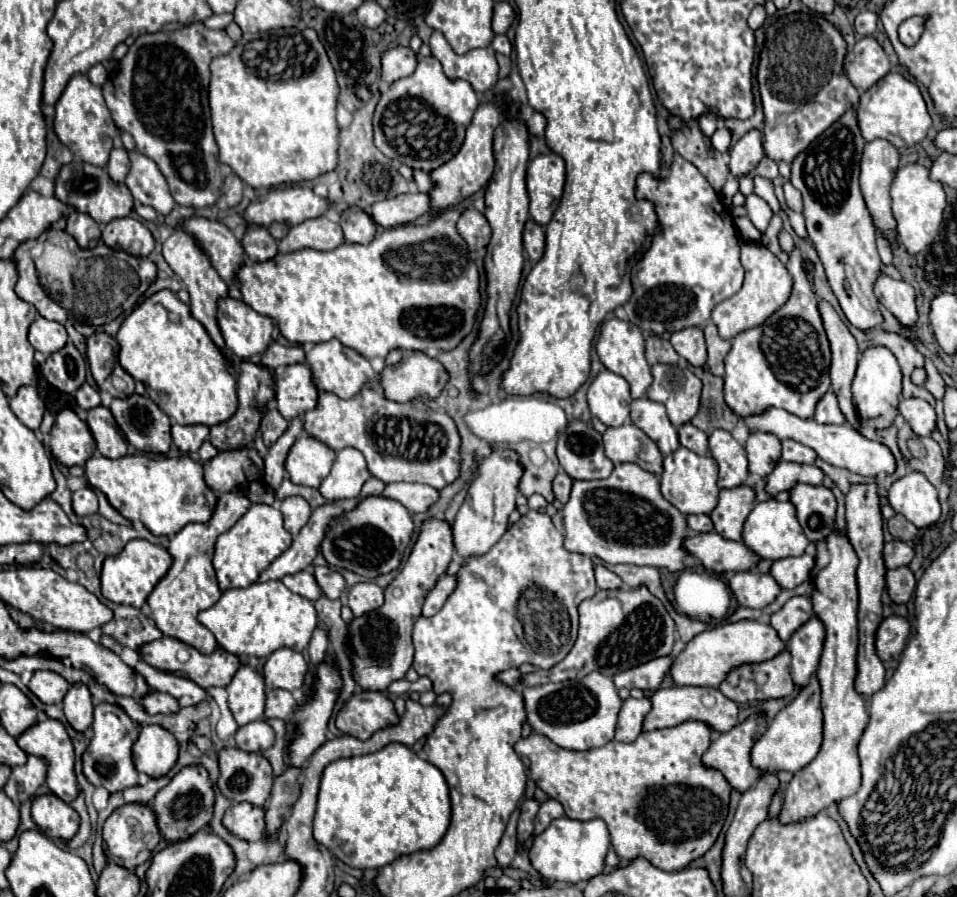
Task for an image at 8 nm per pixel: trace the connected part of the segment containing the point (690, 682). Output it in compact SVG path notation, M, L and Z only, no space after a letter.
M740 620L734 624L722 624L712 630L706 630L698 634L694 640L688 642L686 650L680 652L674 660L674 666L670 670L674 682L678 686L710 686L716 688L724 676L736 668L736 664L748 664L748 662L764 662L772 656L780 654L786 648L786 644L780 640L778 632L758 620Z

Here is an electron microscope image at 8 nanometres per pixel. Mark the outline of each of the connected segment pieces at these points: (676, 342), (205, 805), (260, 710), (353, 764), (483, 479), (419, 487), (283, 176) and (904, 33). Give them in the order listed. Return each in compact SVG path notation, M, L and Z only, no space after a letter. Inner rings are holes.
M690 326L680 332L674 332L670 338L674 350L686 358L692 366L704 366L706 362L706 346L704 346L704 334L702 328Z
M186 766L182 768L168 786L164 786L152 804L156 816L158 816L158 824L162 830L162 836L168 838L170 842L176 842L184 836L190 836L192 832L198 832L200 828L204 828L214 812L214 788L210 782L210 776L206 772L204 766Z
M240 666L232 682L226 686L226 692L228 692L230 710L238 726L264 718L266 684L264 676L256 668Z
M388 744L378 752L340 758L328 764L328 768L322 774L318 792L314 836L316 842L324 844L344 864L352 868L360 870L382 868L404 854L434 848L448 830L448 820L450 820L450 800L442 772L434 764L422 760L406 744Z
M494 450L478 466L478 476L470 484L466 500L452 522L452 542L460 558L484 556L506 532L508 516L516 510L516 496L520 484L520 464L512 450Z
M388 484L384 490L386 498L402 502L410 512L426 512L432 504L438 502L440 492L428 484Z
M302 26L278 28L266 38L264 52L246 56L246 46L252 40L254 34L246 34L232 52L218 56L210 64L210 110L220 162L228 164L234 174L252 188L314 180L320 174L332 172L338 164L336 104L340 88L316 30Z
M912 16L904 20L898 29L900 41L907 47L914 46L924 30L924 22L926 22L924 16Z

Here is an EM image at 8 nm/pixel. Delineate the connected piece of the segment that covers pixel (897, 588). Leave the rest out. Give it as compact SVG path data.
M904 566L904 568L886 572L886 586L888 586L888 594L890 594L892 602L906 604L914 594L916 580L914 580L914 574L910 572L910 568Z

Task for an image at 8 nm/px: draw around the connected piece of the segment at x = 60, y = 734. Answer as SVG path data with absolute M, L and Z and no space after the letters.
M52 718L42 720L42 722L34 724L32 728L28 728L24 734L20 734L18 744L26 754L34 754L46 762L46 766L48 766L48 778L46 778L48 788L58 798L62 798L66 804L70 804L78 796L80 788L78 788L78 780L76 780L76 772L74 772L74 746L72 746L72 740L70 740L64 724L58 720L52 720Z

